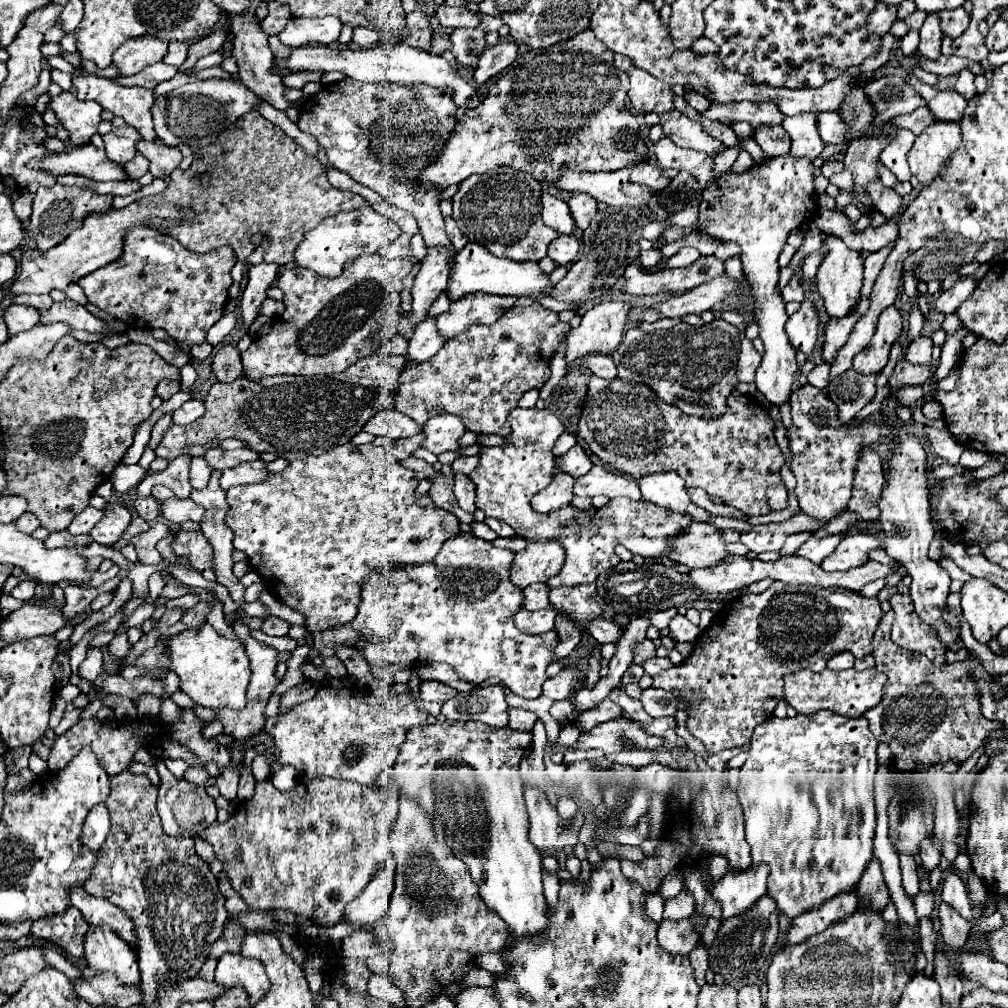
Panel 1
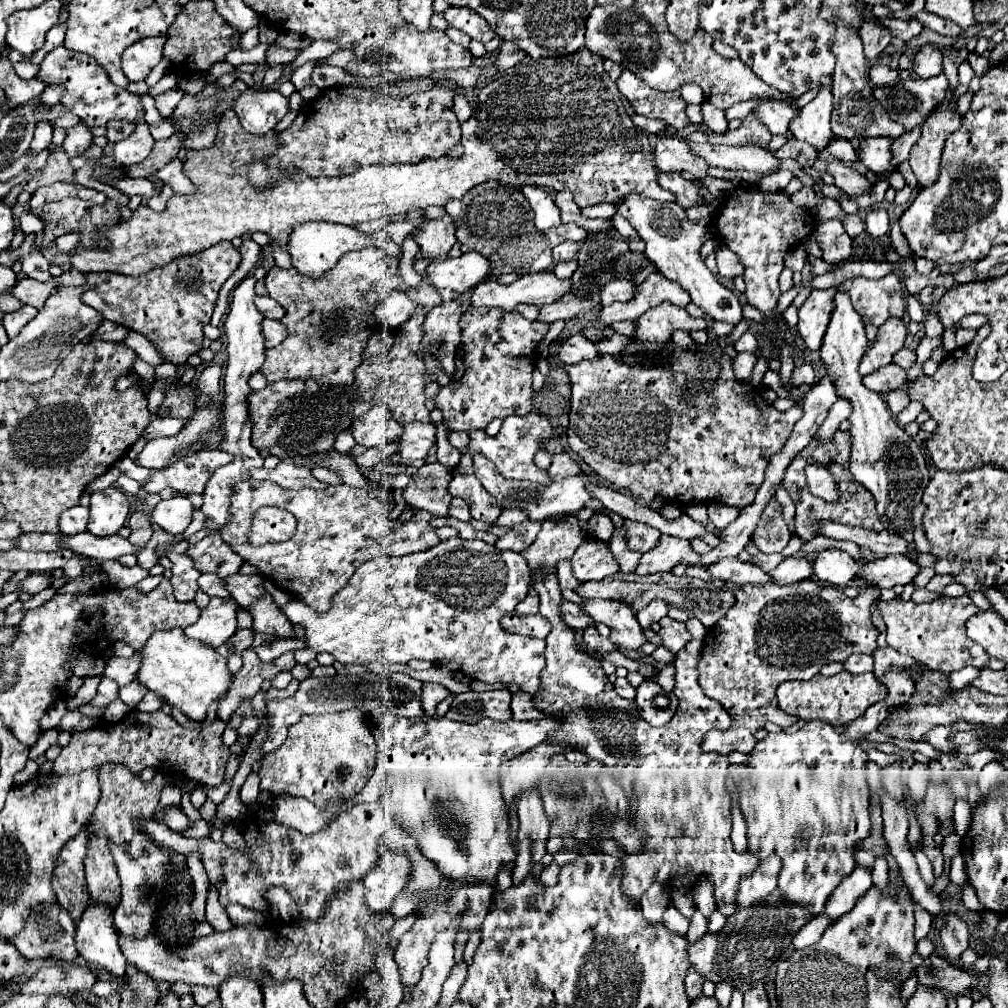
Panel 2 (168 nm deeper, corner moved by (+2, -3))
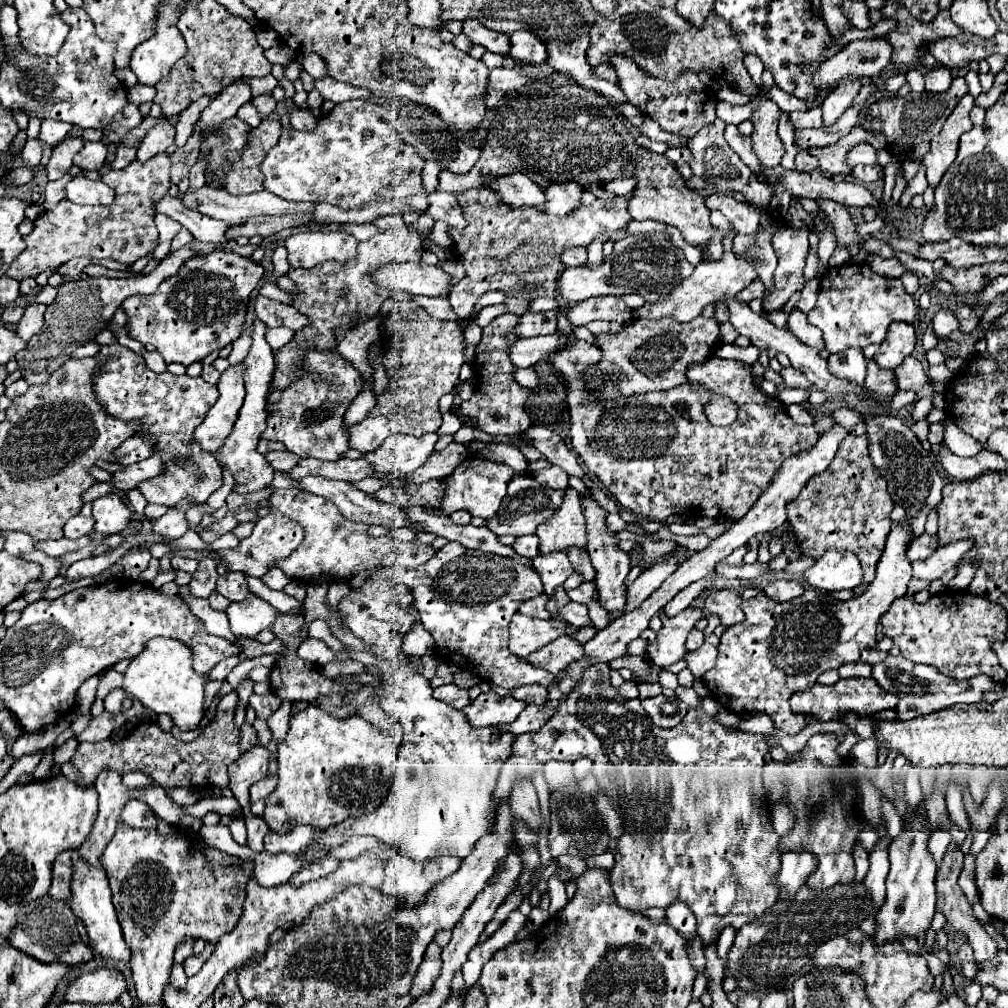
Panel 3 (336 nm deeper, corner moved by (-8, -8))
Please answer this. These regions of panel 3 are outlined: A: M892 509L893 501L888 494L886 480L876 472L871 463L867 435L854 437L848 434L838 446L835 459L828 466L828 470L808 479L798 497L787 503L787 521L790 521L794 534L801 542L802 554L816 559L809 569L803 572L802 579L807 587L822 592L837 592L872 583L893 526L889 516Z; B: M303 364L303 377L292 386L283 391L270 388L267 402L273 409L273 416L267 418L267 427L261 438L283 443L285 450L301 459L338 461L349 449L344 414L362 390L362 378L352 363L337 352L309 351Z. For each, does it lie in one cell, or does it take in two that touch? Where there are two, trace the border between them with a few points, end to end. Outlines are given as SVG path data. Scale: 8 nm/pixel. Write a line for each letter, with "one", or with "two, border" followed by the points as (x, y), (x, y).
A: two, border (816, 559), (827, 550), (849, 551), (859, 561), (863, 574), (863, 583)
B: one

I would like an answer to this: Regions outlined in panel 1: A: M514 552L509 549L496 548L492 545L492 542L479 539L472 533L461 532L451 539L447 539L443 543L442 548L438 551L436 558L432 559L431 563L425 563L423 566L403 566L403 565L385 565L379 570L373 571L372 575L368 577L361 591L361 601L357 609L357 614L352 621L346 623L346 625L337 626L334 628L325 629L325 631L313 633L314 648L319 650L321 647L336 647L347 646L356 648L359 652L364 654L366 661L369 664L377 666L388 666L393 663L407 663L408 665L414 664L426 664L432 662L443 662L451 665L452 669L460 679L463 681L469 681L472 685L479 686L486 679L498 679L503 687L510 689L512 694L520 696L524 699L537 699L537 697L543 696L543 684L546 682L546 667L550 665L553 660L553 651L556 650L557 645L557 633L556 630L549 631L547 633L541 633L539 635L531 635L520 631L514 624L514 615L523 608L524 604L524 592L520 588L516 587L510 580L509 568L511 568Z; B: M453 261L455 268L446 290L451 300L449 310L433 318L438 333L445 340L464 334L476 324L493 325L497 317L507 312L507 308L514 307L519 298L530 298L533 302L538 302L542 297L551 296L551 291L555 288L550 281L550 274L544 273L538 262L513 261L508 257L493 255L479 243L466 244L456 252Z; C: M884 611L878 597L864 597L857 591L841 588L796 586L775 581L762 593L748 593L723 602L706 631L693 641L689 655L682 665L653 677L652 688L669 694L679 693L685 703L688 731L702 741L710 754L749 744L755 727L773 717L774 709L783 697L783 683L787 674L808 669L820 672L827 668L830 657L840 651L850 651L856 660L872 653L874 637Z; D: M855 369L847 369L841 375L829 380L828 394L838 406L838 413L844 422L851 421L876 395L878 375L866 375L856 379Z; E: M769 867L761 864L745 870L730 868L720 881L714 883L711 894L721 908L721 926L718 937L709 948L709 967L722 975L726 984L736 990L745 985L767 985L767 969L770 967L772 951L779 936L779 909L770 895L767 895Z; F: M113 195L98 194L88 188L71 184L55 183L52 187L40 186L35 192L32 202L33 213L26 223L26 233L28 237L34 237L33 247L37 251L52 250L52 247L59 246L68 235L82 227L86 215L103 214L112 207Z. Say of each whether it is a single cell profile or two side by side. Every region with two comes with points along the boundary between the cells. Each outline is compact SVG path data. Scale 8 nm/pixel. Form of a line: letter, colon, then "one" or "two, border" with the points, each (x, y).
A: one
B: two, border (517, 299), (515, 297), (505, 297), (477, 291), (465, 294), (451, 302)
C: one
D: one
E: two, border (766, 894), (741, 914), (721, 921)
F: one

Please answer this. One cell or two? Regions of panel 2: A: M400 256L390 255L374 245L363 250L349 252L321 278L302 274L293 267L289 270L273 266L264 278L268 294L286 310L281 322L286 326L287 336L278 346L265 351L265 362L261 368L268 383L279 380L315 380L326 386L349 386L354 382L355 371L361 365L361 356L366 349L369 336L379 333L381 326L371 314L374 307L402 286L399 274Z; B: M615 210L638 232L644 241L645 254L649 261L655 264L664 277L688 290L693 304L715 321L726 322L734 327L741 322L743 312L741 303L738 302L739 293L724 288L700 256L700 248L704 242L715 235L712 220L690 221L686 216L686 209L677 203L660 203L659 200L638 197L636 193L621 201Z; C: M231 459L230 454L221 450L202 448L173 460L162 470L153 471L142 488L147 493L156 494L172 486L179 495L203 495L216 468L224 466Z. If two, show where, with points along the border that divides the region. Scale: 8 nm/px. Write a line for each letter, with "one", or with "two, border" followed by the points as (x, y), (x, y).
A: one
B: one
C: one

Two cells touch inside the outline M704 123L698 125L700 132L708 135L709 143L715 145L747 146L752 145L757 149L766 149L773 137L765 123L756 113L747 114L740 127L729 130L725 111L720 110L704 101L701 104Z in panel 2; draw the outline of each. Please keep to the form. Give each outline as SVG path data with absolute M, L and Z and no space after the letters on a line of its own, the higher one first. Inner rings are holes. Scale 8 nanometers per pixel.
M704 101L701 104L701 111L704 117L704 123L709 126L713 132L724 133L729 131L727 116L725 111L720 110L711 104L711 102Z
M756 113L747 114L740 127L724 133L713 132L706 123L698 125L700 132L708 135L709 143L715 145L747 146L752 145L757 149L766 149L773 137L765 123Z

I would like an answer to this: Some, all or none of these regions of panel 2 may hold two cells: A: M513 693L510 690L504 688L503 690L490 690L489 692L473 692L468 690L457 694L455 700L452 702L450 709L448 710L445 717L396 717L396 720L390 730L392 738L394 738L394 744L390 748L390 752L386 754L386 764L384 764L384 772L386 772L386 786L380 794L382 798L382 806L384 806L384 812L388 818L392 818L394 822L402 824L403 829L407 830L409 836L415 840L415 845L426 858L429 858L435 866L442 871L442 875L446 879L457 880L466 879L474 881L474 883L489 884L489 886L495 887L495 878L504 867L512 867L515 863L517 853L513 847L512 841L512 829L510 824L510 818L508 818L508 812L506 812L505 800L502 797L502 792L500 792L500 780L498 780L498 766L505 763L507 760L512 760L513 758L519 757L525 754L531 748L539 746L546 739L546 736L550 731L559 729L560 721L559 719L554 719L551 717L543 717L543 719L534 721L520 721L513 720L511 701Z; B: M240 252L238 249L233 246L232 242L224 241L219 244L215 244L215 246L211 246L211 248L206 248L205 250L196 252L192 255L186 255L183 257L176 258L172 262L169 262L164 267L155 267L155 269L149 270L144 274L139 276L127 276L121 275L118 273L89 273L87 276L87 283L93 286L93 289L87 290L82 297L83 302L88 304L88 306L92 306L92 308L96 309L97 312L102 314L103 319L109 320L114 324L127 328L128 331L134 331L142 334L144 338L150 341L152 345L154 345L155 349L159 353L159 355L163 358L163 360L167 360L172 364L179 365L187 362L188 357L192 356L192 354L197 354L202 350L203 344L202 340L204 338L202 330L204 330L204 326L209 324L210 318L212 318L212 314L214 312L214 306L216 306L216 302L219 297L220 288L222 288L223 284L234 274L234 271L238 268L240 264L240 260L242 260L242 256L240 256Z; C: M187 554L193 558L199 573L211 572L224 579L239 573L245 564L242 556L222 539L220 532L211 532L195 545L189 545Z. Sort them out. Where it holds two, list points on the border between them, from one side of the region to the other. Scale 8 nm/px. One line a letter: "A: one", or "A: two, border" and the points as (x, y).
A: two, border (445, 717), (466, 723), (475, 723), (483, 717), (498, 721), (512, 719)
B: one
C: one

